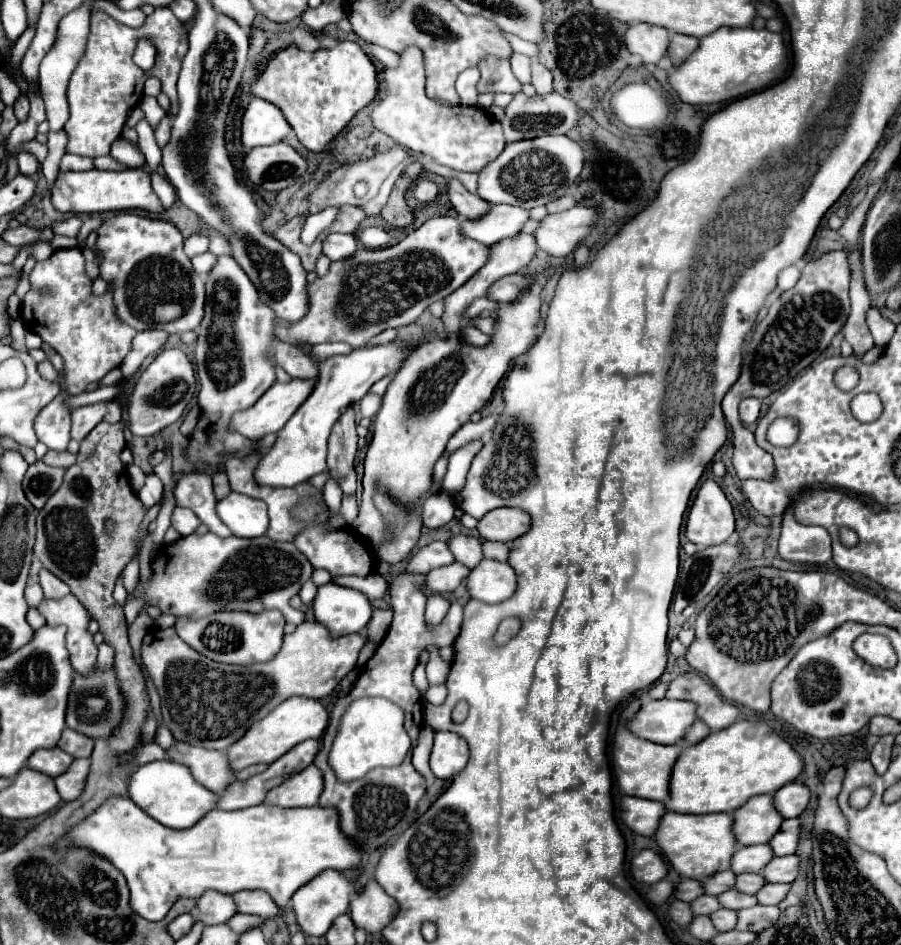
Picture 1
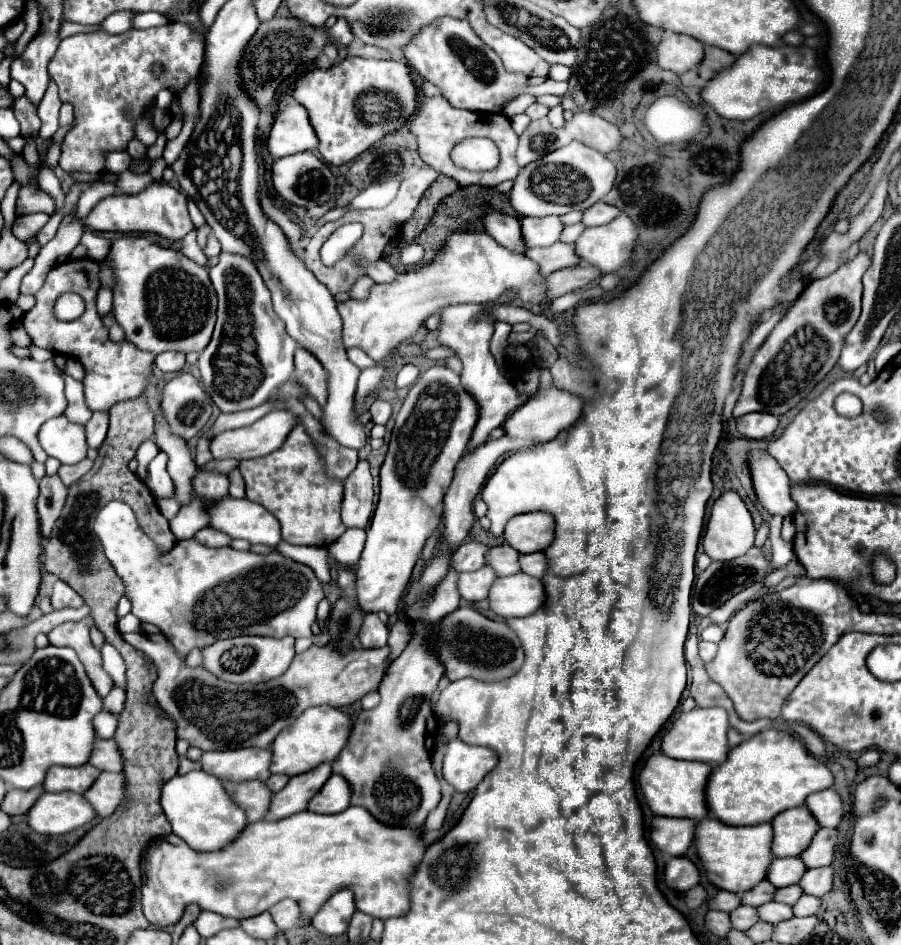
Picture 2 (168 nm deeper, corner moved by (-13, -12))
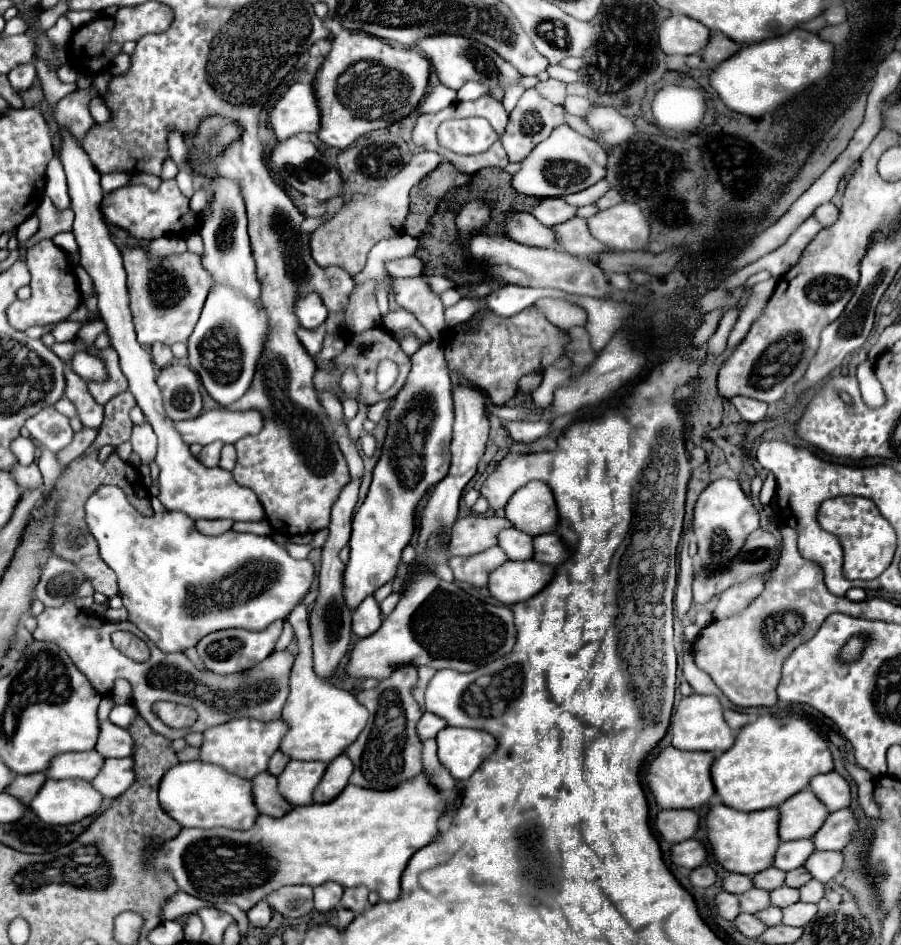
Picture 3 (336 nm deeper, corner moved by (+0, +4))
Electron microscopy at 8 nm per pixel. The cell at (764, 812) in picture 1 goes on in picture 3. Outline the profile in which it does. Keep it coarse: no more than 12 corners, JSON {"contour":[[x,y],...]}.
{"contour":[[810,790],[782,802],[781,841],[810,838],[828,816]]}

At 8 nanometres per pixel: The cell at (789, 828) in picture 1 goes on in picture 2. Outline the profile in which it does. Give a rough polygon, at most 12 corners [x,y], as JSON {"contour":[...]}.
{"contour":[[821,828],[801,854],[807,868],[831,866],[839,830]]}

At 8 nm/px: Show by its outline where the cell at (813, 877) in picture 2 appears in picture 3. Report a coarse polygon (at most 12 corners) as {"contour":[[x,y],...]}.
{"contour":[[814,852],[804,868],[828,882],[842,868],[840,852]]}

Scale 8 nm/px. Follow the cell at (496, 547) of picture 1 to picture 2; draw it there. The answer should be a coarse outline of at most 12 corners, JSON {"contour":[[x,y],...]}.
{"contour":[[545,552],[523,554],[521,570],[541,578],[547,570]]}

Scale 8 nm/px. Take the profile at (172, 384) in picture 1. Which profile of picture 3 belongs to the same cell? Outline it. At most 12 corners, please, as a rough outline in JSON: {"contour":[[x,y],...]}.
{"contour":[[184,364],[160,370],[166,414],[202,412],[198,376]]}

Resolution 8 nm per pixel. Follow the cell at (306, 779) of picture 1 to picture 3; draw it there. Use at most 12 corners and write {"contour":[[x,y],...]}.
{"contour":[[348,756],[328,762],[314,790],[314,802],[330,802],[354,770]]}

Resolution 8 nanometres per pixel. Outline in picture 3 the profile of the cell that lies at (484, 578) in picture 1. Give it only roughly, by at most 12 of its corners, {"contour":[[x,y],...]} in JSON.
{"contour":[[504,562],[488,576],[490,594],[516,604],[538,594],[554,568]]}

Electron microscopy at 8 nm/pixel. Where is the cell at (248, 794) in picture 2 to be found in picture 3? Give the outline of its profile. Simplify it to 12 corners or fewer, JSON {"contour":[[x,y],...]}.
{"contour":[[276,776],[252,778],[252,796],[260,814],[282,816],[292,808],[280,800]]}

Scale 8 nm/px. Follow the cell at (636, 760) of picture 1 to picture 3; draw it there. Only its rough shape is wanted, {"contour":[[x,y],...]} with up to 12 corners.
{"contour":[[666,746],[644,766],[660,808],[706,806],[712,752]]}

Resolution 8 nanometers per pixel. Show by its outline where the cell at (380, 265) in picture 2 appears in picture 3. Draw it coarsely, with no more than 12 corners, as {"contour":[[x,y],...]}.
{"contour":[[416,256],[388,260],[392,276],[420,276],[422,260]]}

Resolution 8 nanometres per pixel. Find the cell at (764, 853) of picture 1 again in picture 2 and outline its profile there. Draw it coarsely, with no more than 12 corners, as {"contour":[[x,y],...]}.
{"contour":[[800,855],[774,857],[767,880],[777,888],[797,884],[807,866]]}

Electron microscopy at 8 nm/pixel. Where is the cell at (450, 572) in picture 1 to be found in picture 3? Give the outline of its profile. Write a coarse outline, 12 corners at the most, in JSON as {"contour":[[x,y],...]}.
{"contour":[[494,546],[474,556],[452,556],[454,580],[486,586],[506,554]]}

